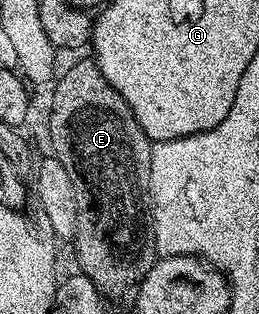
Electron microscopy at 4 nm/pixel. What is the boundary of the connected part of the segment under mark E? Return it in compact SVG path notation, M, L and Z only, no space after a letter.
M95 59L80 60L77 64L72 64L64 72L64 77L60 81L55 81L56 89L52 92L52 113L48 116L48 136L52 139L52 148L55 155L66 166L66 174L70 174L70 182L74 186L74 198L78 202L78 222L76 223L76 260L80 263L79 271L88 276L94 282L94 286L99 288L105 297L120 296L124 291L135 289L144 275L149 272L153 264L156 263L158 255L156 253L155 238L152 235L152 214L150 211L150 197L148 187L150 186L150 158L152 157L153 141L148 139L148 135L138 126L130 106L126 106L126 98L106 82L102 70L96 65Z

